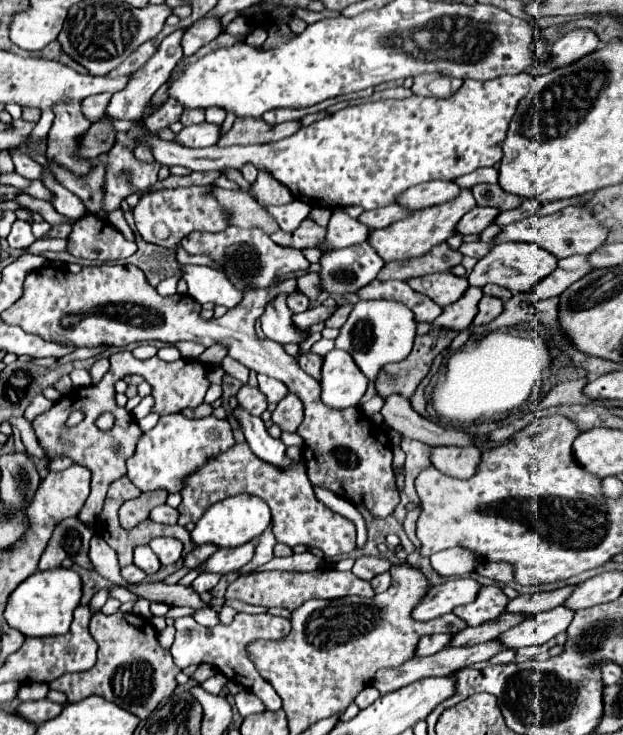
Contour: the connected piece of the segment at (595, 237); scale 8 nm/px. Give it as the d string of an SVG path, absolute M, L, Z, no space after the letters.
M565 207L553 215L537 217L531 215L527 219L515 221L511 225L505 225L499 235L495 237L495 243L505 243L505 241L515 241L515 243L537 243L545 251L553 253L557 259L561 257L571 257L571 255L589 255L597 247L603 245L607 237L607 229L597 223L597 219L585 209L585 207Z

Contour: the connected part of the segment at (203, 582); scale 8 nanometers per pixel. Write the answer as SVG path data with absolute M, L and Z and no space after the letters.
M201 573L195 581L193 581L193 589L197 591L197 593L205 593L205 591L211 591L217 583L219 583L219 575L213 575L213 573Z

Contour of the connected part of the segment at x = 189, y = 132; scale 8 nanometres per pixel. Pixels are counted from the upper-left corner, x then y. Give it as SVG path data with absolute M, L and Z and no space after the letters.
M207 121L199 123L199 125L189 125L175 137L175 141L181 145L187 145L187 147L211 147L219 141L221 127L223 125L213 125Z

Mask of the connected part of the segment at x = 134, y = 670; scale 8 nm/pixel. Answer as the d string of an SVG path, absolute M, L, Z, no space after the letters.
M117 611L115 615L95 613L89 631L99 645L95 667L81 673L65 673L63 677L49 683L49 687L63 691L69 703L89 695L103 695L107 701L131 711L139 719L147 719L159 707L159 703L173 693L177 687L175 675L181 671L173 663L171 653L159 645L155 627L145 617Z

